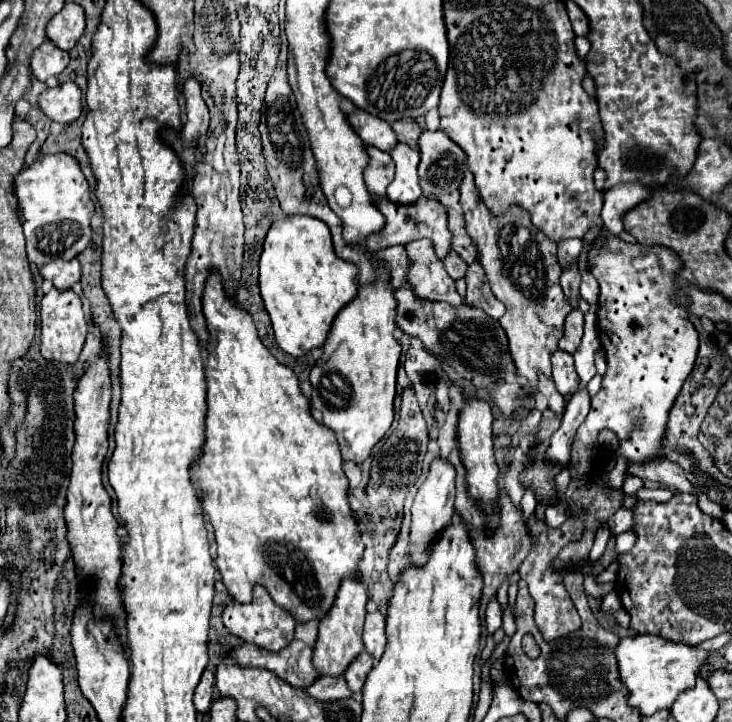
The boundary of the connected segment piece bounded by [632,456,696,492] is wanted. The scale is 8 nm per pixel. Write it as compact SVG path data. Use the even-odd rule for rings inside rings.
M666 456L656 458L656 462L648 462L648 466L632 466L632 476L642 480L656 480L678 492L696 492L692 484L686 482L684 470L676 462L670 462Z

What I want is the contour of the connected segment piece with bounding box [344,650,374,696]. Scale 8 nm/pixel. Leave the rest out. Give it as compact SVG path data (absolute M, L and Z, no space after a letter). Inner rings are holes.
M362 650L362 652L350 662L348 670L344 672L344 678L346 678L348 686L350 686L350 690L352 690L356 696L362 692L362 686L364 686L364 682L366 682L368 672L372 670L372 666L374 666L374 658L372 658L366 650Z

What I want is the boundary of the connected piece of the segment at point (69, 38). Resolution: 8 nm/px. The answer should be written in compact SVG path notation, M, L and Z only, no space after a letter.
M66 4L46 26L46 38L62 50L74 48L84 32L84 10L78 4Z

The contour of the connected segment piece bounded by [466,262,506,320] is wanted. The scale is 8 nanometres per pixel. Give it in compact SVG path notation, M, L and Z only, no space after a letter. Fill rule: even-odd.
M478 262L468 266L466 274L466 284L468 284L468 294L466 294L466 304L482 308L490 318L498 320L504 316L504 304L492 294L488 286L488 278Z

